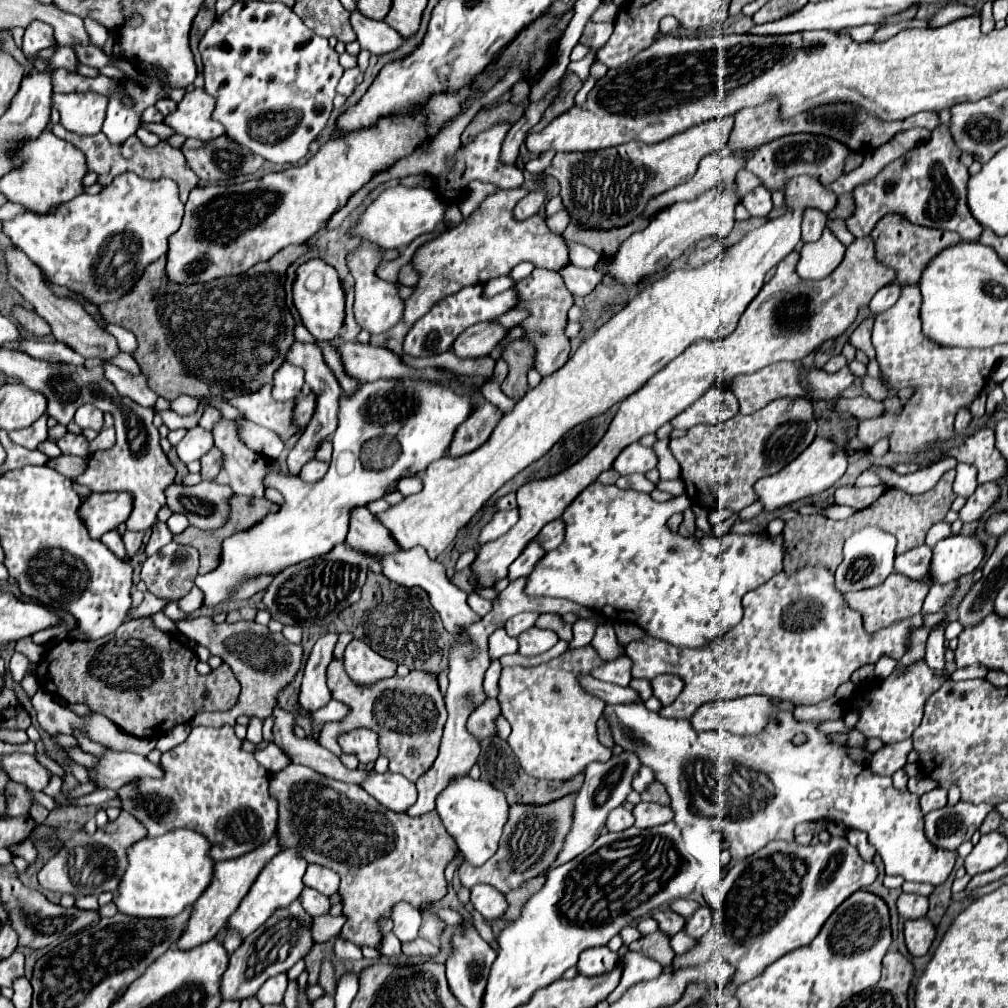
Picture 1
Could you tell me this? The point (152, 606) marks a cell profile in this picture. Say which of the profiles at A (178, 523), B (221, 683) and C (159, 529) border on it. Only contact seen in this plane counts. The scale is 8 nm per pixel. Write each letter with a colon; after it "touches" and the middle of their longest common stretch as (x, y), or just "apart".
A: apart
B: touches (136, 619)
C: apart

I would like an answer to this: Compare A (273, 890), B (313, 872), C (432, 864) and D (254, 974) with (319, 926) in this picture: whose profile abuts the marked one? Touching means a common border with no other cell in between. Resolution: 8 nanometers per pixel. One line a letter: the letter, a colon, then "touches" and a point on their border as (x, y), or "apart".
A: apart
B: apart
C: touches (344, 923)
D: touches (311, 931)

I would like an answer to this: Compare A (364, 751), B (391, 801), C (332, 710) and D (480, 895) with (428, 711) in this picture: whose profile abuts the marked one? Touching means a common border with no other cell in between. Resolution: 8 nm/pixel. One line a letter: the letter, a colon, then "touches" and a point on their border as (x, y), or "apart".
A: touches (360, 728)
B: touches (402, 775)
C: touches (341, 717)
D: apart

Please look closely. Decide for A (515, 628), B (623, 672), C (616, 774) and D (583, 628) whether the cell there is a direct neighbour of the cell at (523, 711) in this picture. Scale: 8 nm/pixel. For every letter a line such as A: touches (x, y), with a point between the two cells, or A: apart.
A: apart
B: touches (595, 666)
C: touches (596, 761)
D: touches (578, 647)

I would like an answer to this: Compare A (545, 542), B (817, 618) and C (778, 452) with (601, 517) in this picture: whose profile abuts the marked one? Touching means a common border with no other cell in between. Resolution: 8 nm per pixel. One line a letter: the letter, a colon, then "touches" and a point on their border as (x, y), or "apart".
A: touches (561, 539)
B: touches (717, 635)
C: touches (689, 497)

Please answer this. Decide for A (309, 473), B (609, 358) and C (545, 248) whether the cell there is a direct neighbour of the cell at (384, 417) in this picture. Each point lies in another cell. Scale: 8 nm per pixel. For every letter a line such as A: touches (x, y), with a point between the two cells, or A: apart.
A: touches (315, 481)
B: touches (430, 463)
C: touches (474, 376)

